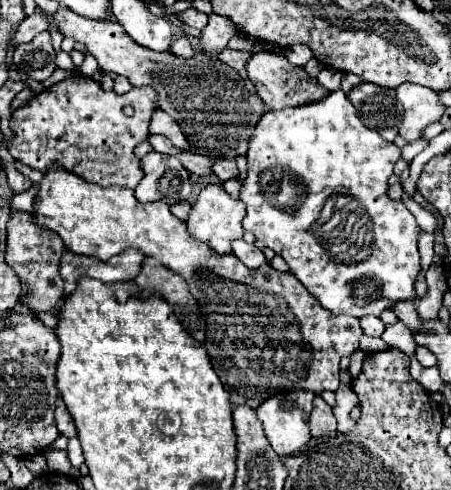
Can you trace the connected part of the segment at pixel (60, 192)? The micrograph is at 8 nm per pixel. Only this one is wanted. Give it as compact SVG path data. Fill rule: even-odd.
M49 168L39 182L39 192L33 202L33 218L41 228L53 230L61 236L67 250L73 254L95 256L97 260L109 260L115 254L121 254L125 248L139 248L147 256L157 258L163 266L177 272L185 278L191 288L191 294L197 298L201 312L207 320L207 338L205 350L213 364L215 372L221 378L223 388L231 396L231 404L247 404L257 408L267 398L295 390L307 388L315 394L325 390L337 390L339 386L339 360L343 356L351 356L359 348L359 338L363 330L359 320L353 316L335 316L327 312L319 300L315 300L293 274L281 274L269 264L263 264L257 270L243 266L233 254L219 254L209 248L207 244L195 240L189 232L185 222L175 218L169 206L159 202L139 204L133 190L119 188L119 186L99 186L89 184L83 178L67 172L65 168Z

